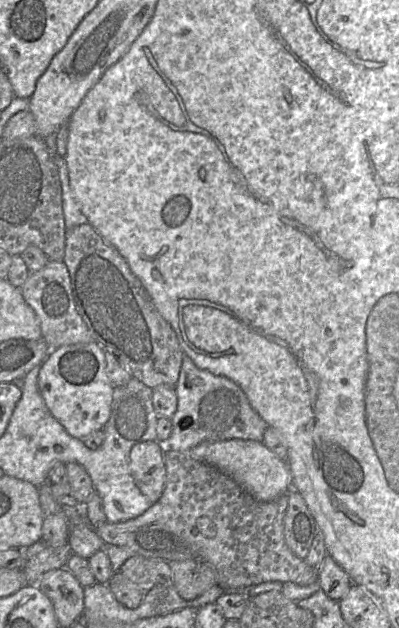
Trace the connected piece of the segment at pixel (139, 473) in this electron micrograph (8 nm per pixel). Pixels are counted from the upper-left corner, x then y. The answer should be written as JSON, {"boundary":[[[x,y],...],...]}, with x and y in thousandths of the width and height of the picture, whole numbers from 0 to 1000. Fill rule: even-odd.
{"boundary":[[[396,701],[338,707],[323,723],[323,753],[381,803],[396,798],[416,769],[411,710]]]}

